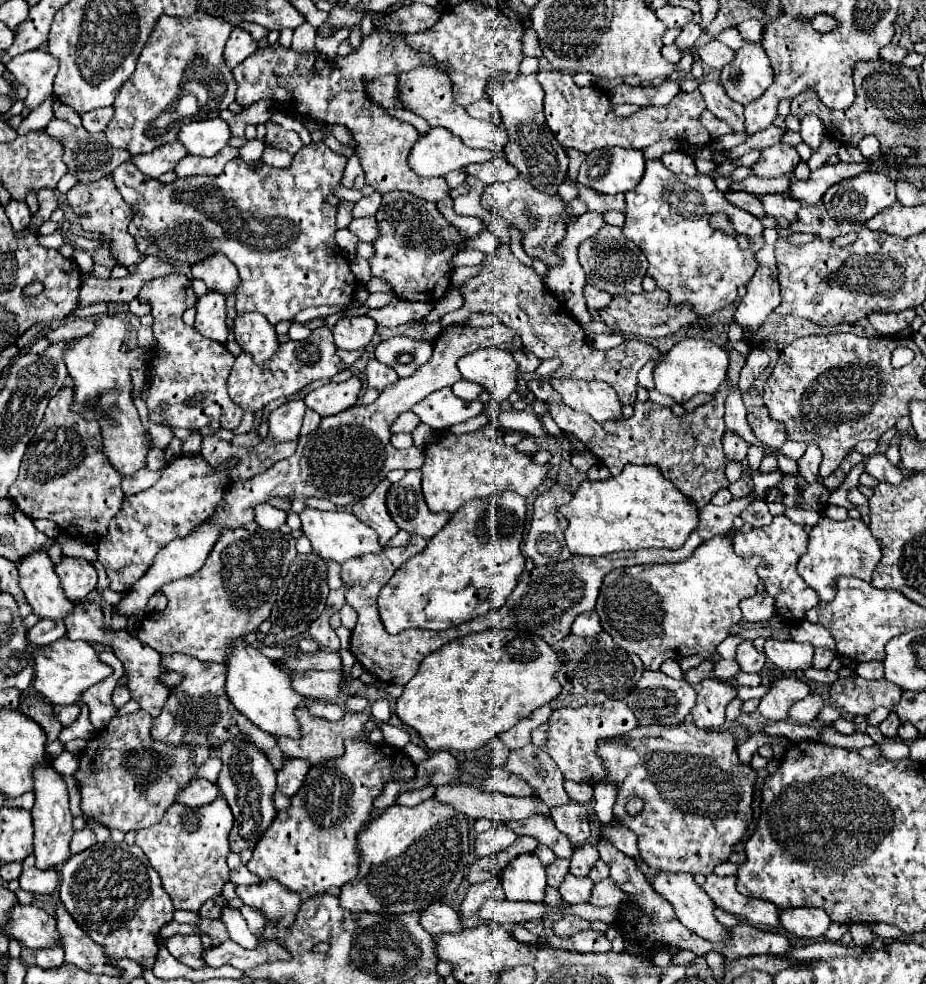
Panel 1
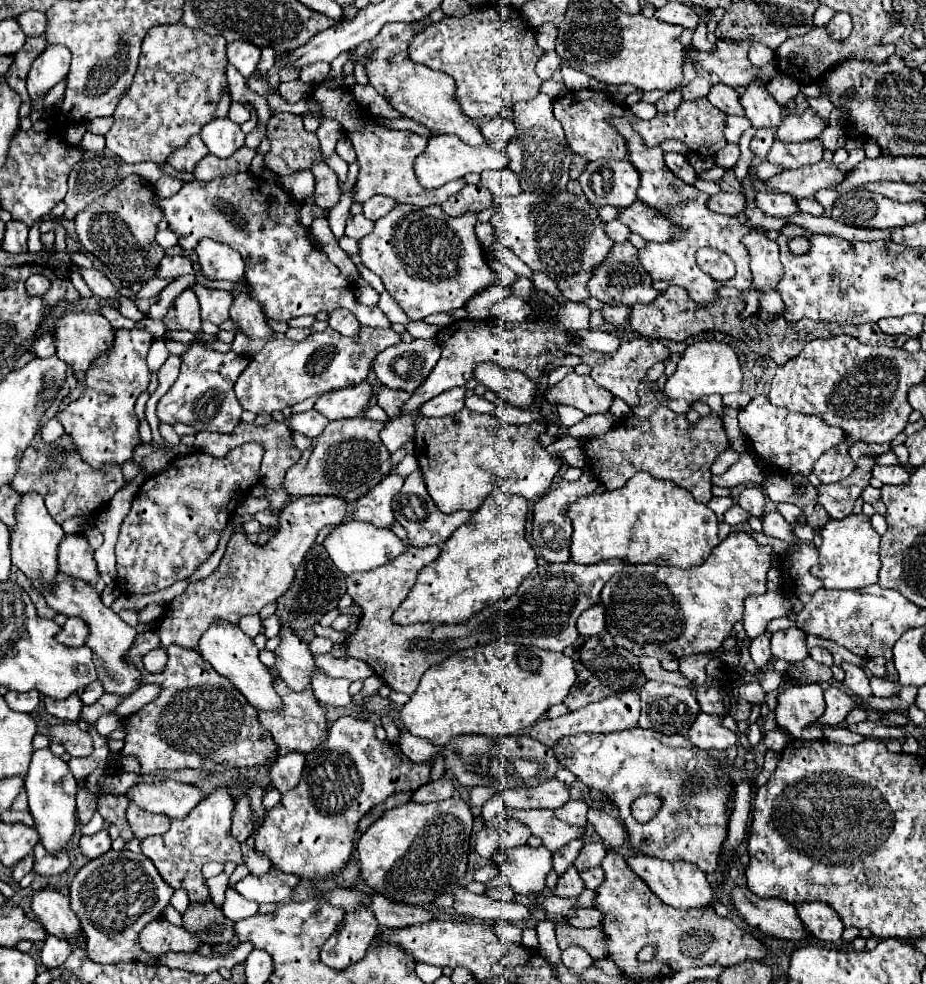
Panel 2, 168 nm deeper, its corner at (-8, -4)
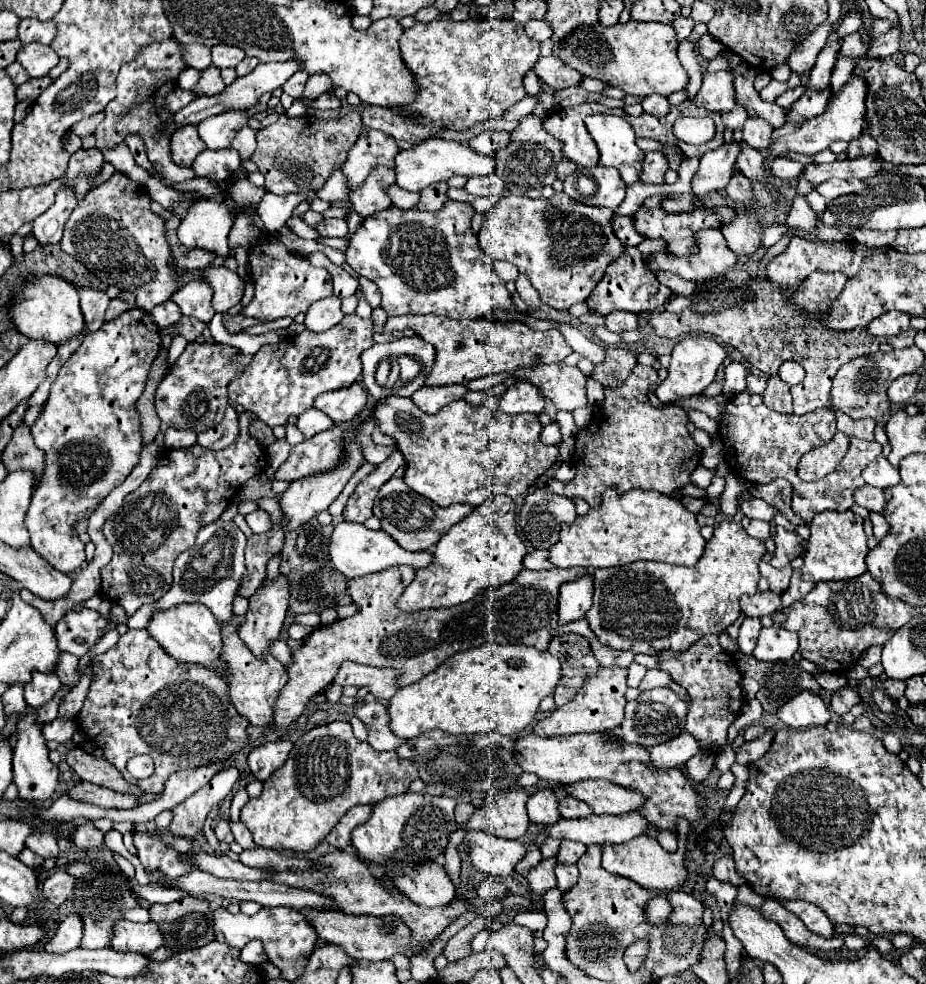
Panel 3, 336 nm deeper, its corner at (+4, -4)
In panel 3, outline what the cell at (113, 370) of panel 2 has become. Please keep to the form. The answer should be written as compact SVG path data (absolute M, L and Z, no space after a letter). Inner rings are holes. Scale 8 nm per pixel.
M129 309L113 321L103 323L95 333L89 333L81 347L65 361L57 379L51 385L49 399L43 413L31 427L35 445L45 453L45 475L37 483L29 511L25 515L25 527L31 537L31 547L61 573L73 573L85 563L85 543L79 541L75 523L89 519L99 503L125 481L125 477L139 463L141 421L137 411L137 399L145 389L149 369L161 349L159 329L153 317L141 309Z

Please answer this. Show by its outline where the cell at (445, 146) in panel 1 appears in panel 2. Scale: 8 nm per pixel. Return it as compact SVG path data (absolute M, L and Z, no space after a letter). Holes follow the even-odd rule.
M435 135L429 139L427 149L415 159L415 175L419 183L427 189L437 189L453 179L465 177L467 173L481 173L485 169L503 169L507 167L509 157L505 151L497 151L491 145L481 145L481 147L471 147L457 139L455 135Z

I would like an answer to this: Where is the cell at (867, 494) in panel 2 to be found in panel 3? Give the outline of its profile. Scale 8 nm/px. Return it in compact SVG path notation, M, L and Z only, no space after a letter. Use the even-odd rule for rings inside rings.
M871 513L871 521L873 521L873 535L875 535L877 541L881 541L889 531L889 523L879 513Z

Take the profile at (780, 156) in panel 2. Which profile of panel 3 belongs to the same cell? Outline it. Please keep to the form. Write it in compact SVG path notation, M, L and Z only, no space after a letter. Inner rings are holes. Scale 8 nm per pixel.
M853 75L837 93L835 97L829 101L829 107L825 107L825 111L805 123L787 123L779 129L773 131L771 135L771 147L769 153L779 157L785 151L795 151L795 153L803 153L803 155L815 155L823 149L827 149L833 141L851 141L855 139L861 131L863 131L863 117L865 117L865 95L867 95L867 87L865 81L859 75Z

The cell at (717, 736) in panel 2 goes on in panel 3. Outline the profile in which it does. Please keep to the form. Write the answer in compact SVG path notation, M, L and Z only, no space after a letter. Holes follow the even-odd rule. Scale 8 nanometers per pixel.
M683 731L679 737L671 739L667 743L649 747L647 751L649 751L651 763L655 767L673 769L673 767L683 767L687 763L687 759L691 759L693 755L697 755L701 751L701 747L699 747L697 739L693 739L693 735Z

